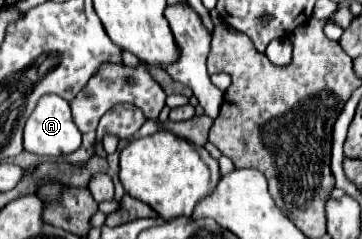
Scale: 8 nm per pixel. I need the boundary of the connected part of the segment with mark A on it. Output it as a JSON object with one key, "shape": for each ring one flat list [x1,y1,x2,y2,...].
{"shape":[[43,96,33,110,33,114,27,118,25,124,25,150,39,154,39,156,63,156,71,154,81,146,81,132,77,130,69,102,59,98,59,96]]}

